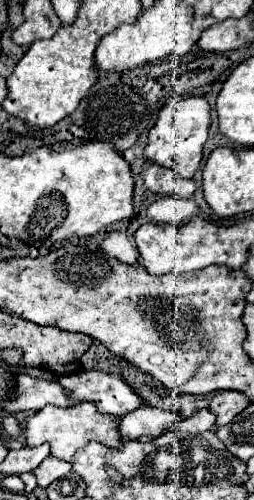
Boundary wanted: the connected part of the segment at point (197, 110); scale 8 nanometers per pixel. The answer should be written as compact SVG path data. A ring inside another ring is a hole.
M172 98L168 106L164 106L158 114L158 122L148 134L148 144L144 148L146 160L158 166L166 166L176 170L182 178L192 180L200 160L202 160L202 146L208 138L210 126L210 106L206 98Z

